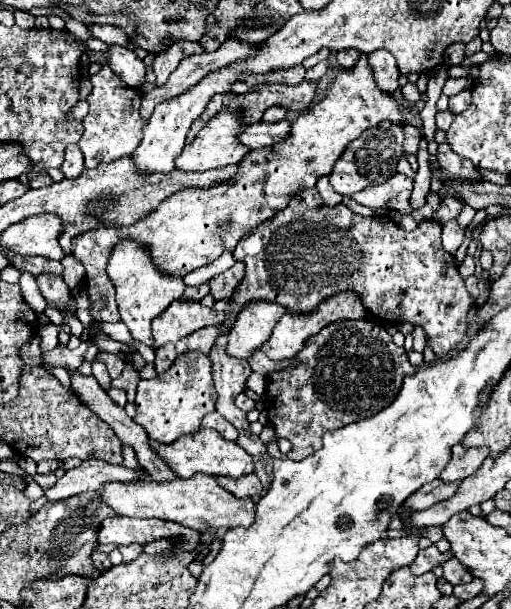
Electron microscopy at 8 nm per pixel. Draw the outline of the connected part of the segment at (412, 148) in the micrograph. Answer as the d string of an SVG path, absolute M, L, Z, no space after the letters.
M405 123L405 125L403 125L403 133L405 133L405 153L407 153L407 155L417 155L417 145L419 145L419 141L421 141L419 131L417 131L413 125Z

